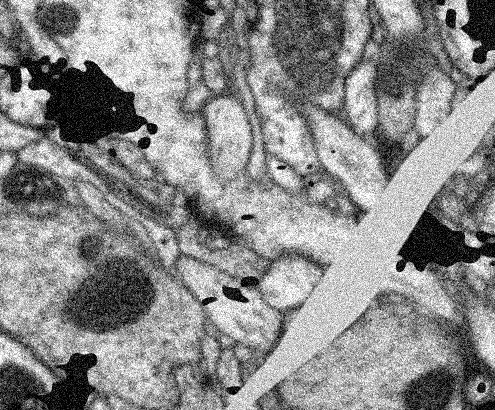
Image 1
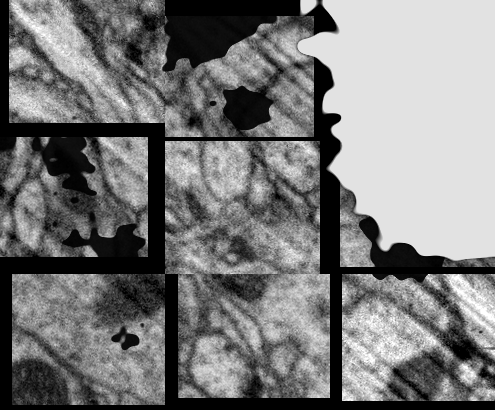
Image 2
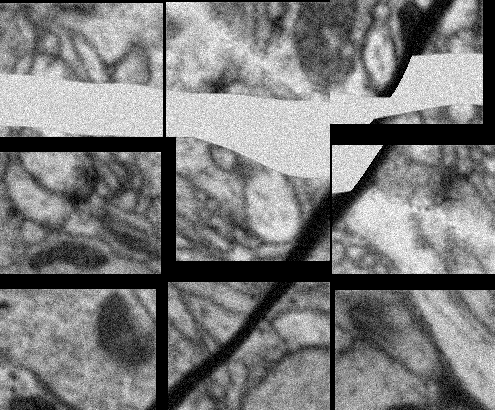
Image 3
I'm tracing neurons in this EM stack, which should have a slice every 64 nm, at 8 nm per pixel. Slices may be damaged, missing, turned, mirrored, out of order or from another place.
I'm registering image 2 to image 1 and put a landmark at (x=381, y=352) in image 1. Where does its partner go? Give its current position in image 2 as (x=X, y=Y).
(x=377, y=331)

